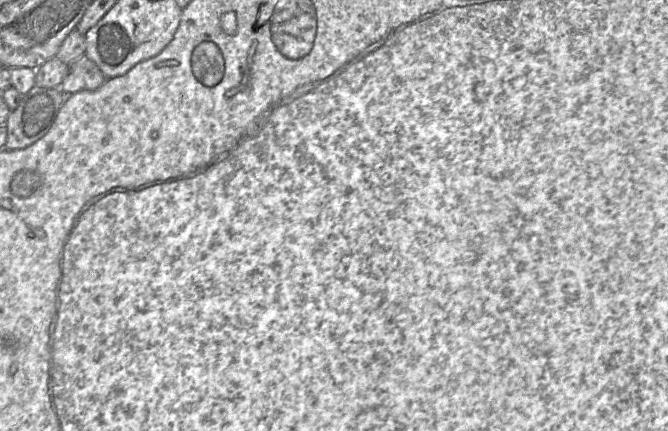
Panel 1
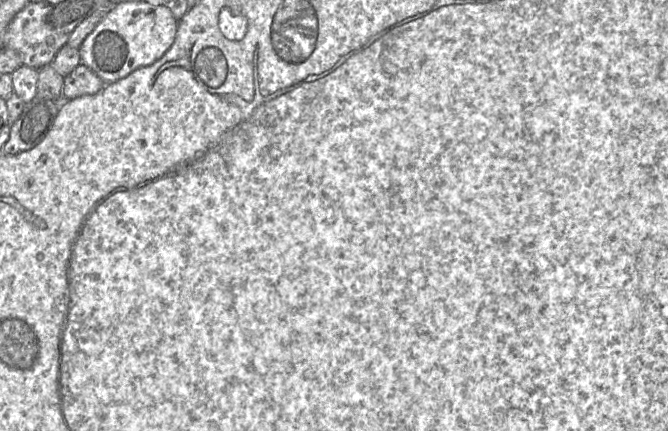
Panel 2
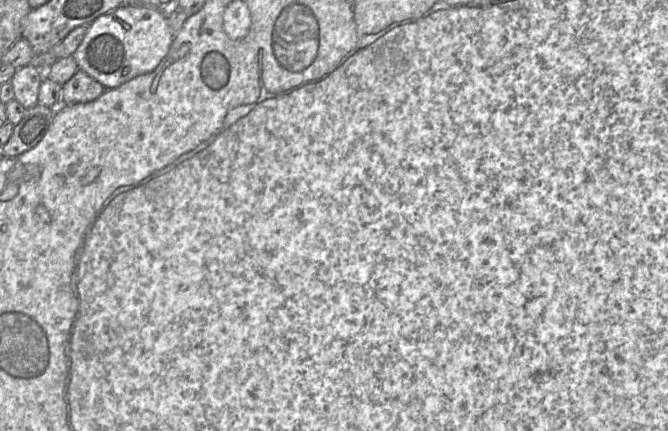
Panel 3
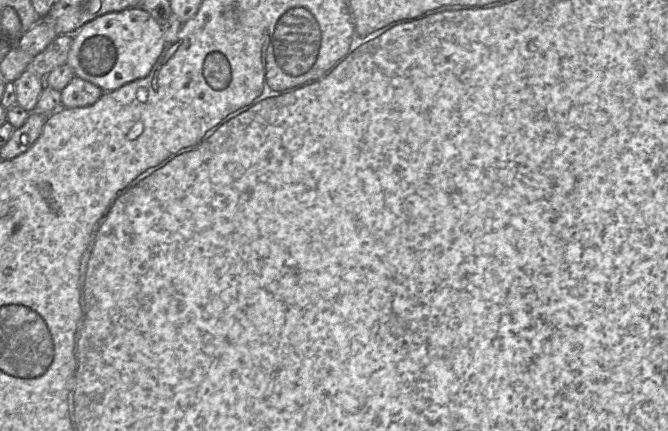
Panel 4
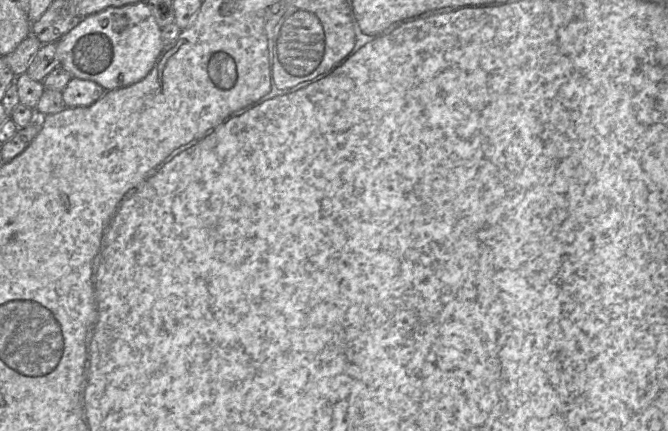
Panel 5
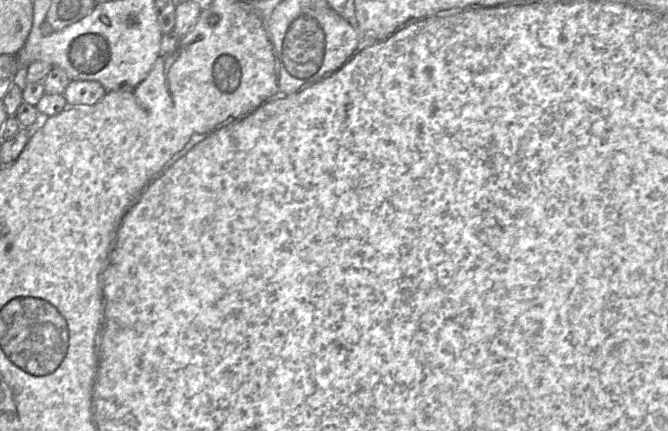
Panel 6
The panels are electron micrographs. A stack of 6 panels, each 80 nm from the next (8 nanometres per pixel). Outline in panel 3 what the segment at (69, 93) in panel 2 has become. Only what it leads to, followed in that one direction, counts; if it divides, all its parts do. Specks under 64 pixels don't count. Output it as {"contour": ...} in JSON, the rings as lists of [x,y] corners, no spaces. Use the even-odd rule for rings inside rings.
{"contour":[[[78,69],[62,85],[62,104],[87,103],[98,98],[105,90],[98,81]]]}

